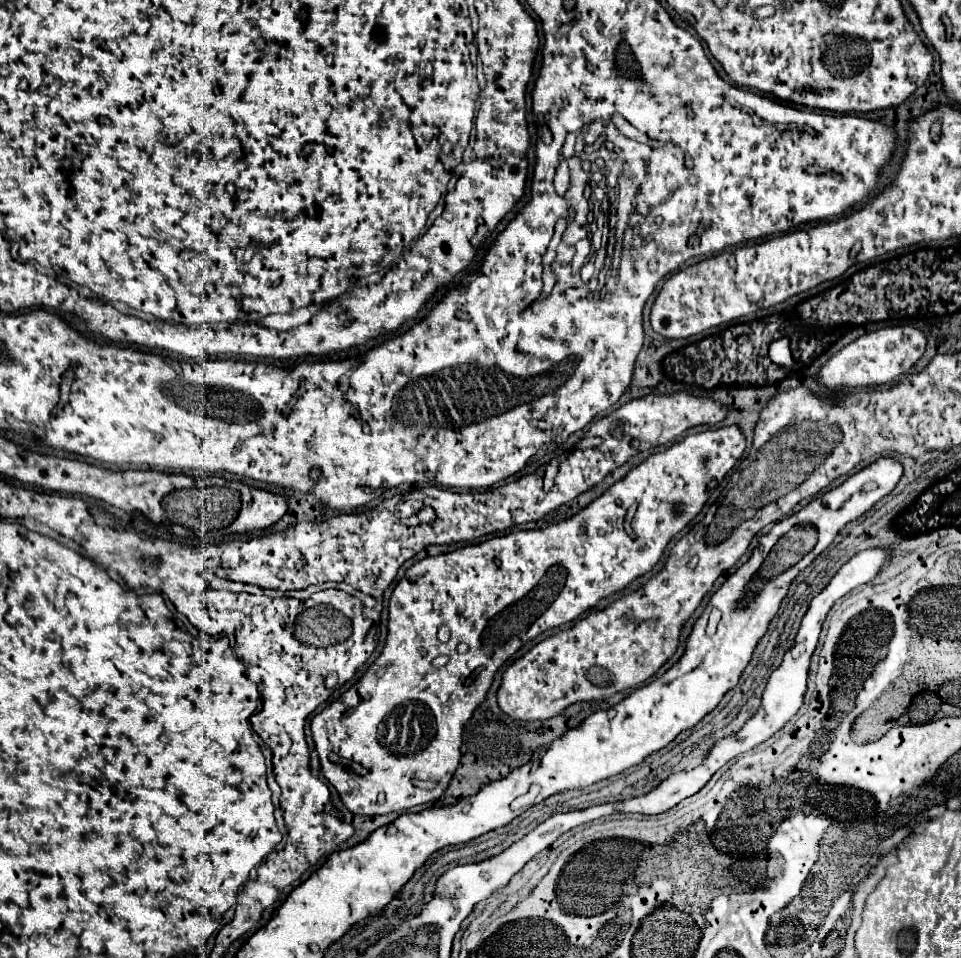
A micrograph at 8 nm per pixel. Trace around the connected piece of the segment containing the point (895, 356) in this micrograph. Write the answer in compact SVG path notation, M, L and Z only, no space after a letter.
M911 323L882 327L868 332L838 351L820 371L818 381L828 389L838 389L842 385L866 387L866 385L884 385L906 373L924 353L926 337L924 332Z

